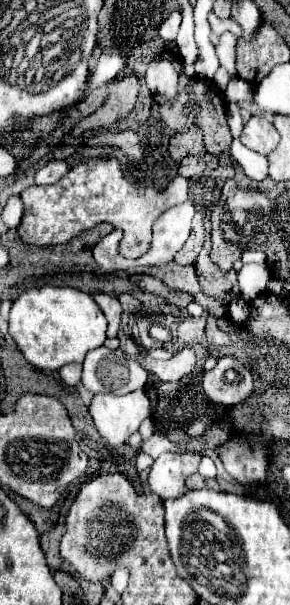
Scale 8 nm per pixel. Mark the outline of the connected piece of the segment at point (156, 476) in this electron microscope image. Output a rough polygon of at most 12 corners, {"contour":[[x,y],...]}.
{"contour":[[164,453],[150,467],[148,485],[162,499],[186,493],[186,477],[200,455]]}

